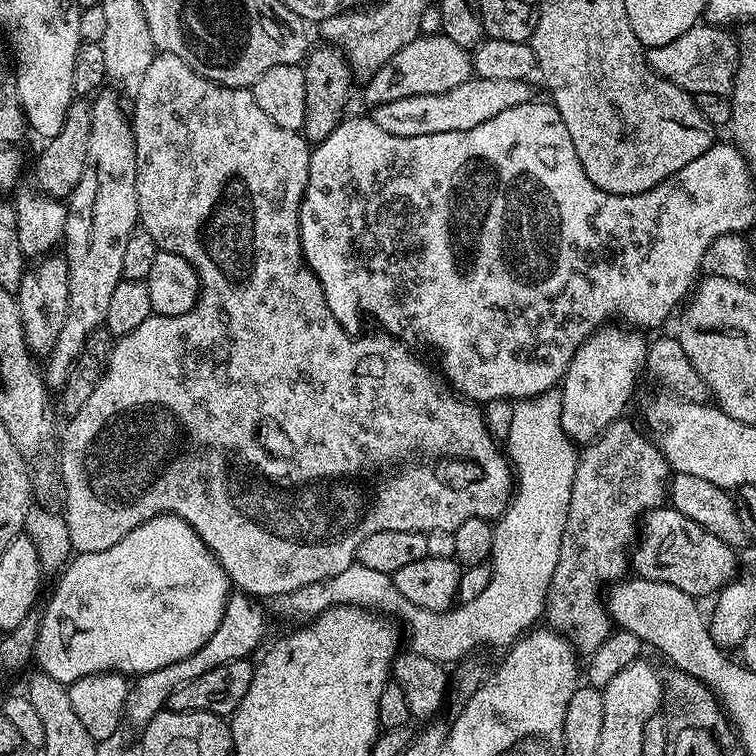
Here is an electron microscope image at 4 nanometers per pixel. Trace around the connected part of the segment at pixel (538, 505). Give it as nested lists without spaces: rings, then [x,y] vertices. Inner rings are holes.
[[[559,391],[543,392],[528,400],[515,401],[514,418],[510,422],[506,452],[514,469],[514,491],[511,500],[508,501],[507,510],[495,521],[490,583],[486,586],[486,590],[482,590],[482,594],[478,594],[478,598],[473,598],[471,602],[465,604],[457,603],[447,612],[422,610],[422,606],[414,606],[414,602],[406,602],[406,598],[398,594],[398,590],[392,585],[389,573],[370,570],[370,566],[354,562],[346,566],[346,570],[334,574],[334,578],[322,578],[322,582],[310,582],[310,586],[298,586],[298,590],[284,593],[278,600],[281,610],[288,616],[304,616],[303,618],[315,618],[321,616],[328,608],[345,606],[366,608],[377,614],[387,614],[399,621],[402,628],[404,623],[404,628],[408,631],[407,647],[413,653],[433,659],[443,666],[455,665],[473,650],[479,649],[476,648],[479,644],[508,646],[519,640],[543,617],[548,587],[554,578],[554,566],[558,566],[560,561],[562,534],[566,530],[566,514],[570,510],[570,494],[574,486],[578,448],[568,437],[566,430],[562,430],[562,402]]]

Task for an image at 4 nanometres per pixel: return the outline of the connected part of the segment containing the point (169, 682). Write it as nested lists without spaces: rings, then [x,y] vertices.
[[[247,594],[229,595],[222,622],[218,630],[210,634],[210,642],[206,642],[206,646],[194,650],[194,654],[190,654],[190,658],[182,662],[170,662],[170,666],[162,666],[162,670],[150,670],[150,674],[135,677],[126,694],[125,721],[129,725],[132,723],[136,730],[144,729],[167,705],[170,694],[174,694],[178,686],[186,686],[186,682],[206,674],[206,670],[214,670],[214,666],[219,664],[251,657],[251,652],[264,640],[264,612],[256,604],[259,603]]]

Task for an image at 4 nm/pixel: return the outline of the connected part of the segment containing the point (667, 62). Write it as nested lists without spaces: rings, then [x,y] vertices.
[[[701,22],[686,30],[666,46],[647,49],[648,65],[662,78],[674,82],[682,90],[693,94],[718,94],[727,97],[732,90],[736,68],[742,59],[742,48],[734,37],[720,26]]]

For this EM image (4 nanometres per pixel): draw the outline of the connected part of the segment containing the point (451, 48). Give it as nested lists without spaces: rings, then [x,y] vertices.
[[[443,34],[419,35],[414,42],[402,46],[390,62],[386,62],[363,85],[364,100],[368,106],[394,102],[398,98],[410,98],[418,94],[442,94],[462,86],[462,82],[473,79],[473,53],[467,48],[450,42]]]

